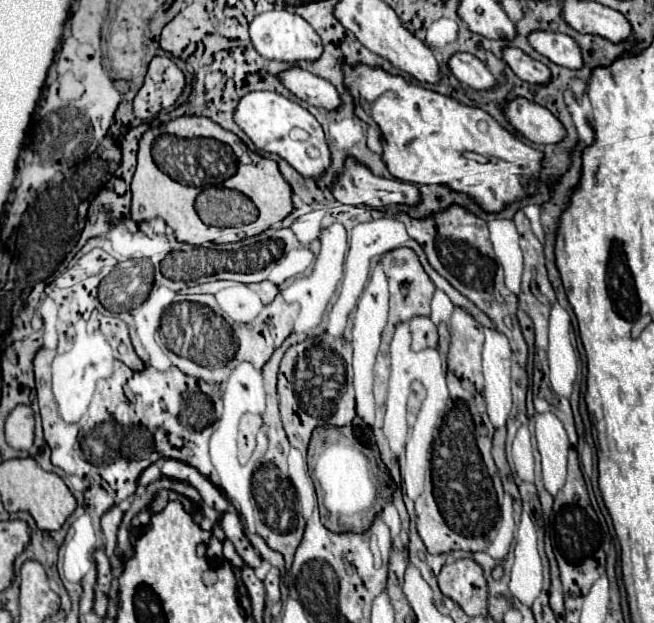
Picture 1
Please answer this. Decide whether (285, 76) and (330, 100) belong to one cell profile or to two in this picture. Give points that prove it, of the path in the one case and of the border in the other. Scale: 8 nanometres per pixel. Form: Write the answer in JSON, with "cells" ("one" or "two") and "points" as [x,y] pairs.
{"cells":"one","points":[[330,99]]}

